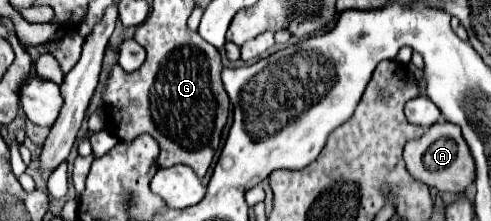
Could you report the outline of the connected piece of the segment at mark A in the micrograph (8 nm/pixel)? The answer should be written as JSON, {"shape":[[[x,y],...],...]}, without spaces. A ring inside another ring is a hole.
{"shape":[[[448,121],[434,123],[420,139],[408,141],[404,147],[404,163],[408,173],[426,183],[428,187],[436,187],[446,193],[464,193],[464,189],[474,181],[474,159],[470,157],[470,149],[460,135],[458,125]]]}

